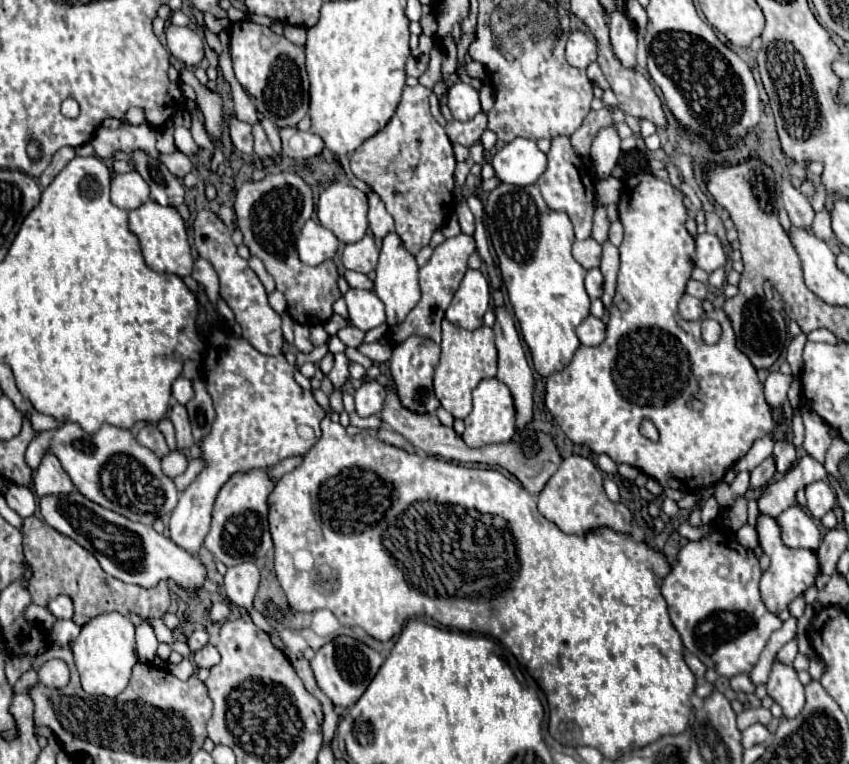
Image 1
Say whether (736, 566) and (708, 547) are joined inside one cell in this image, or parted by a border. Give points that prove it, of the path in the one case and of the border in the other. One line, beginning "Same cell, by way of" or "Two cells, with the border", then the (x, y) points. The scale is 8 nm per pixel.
Same cell, by way of (727, 554)

